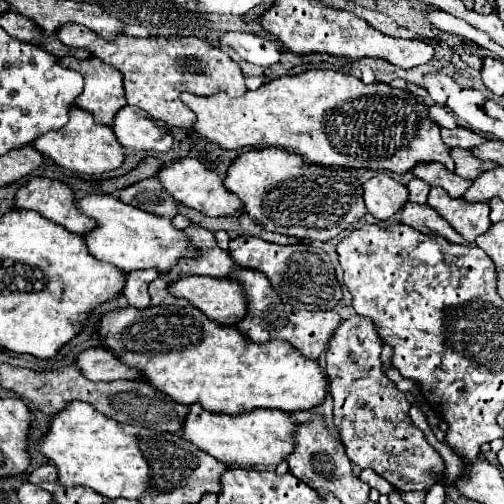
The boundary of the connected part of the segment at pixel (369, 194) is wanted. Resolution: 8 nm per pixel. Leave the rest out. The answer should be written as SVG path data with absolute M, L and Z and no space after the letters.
M377 173L363 183L363 199L373 217L389 219L407 201L407 187L387 173Z

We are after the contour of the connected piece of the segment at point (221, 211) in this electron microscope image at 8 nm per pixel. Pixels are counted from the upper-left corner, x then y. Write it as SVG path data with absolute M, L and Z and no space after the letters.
M173 159L169 163L165 163L157 175L155 175L161 185L165 187L165 191L181 205L187 205L187 207L193 207L201 213L205 213L207 217L221 217L221 215L235 215L235 213L241 213L241 203L239 199L229 193L225 187L223 187L223 181L217 173L209 171L207 167L203 167L197 159Z

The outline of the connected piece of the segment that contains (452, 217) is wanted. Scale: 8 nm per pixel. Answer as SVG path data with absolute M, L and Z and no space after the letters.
M431 187L427 203L467 241L473 243L477 235L485 233L491 225L487 203L467 203L453 199L441 187Z

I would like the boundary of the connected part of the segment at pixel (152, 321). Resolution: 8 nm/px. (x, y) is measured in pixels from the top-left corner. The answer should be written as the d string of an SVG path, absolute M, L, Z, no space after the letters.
M157 305L145 309L117 307L101 317L97 333L103 333L105 349L115 353L127 367L133 367L145 375L145 383L151 383L151 387L157 387L157 391L165 391L183 405L199 403L207 411L235 415L259 407L279 411L311 409L325 399L325 379L319 373L317 361L303 357L287 341L269 341L261 345L253 343L235 327L219 325L191 305Z

